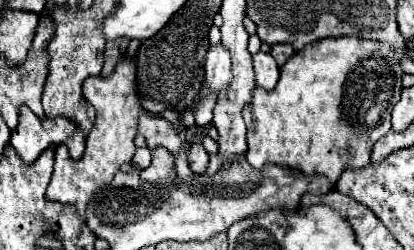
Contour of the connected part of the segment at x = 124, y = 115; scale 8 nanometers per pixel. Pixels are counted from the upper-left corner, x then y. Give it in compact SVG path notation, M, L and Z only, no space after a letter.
M122 58L118 66L114 68L112 76L108 78L88 78L82 86L84 98L90 106L96 108L96 122L94 128L88 134L86 140L86 152L84 156L74 162L68 156L66 146L56 148L56 164L54 164L54 174L46 190L46 200L48 202L60 202L66 206L74 206L76 212L86 218L86 208L92 196L102 188L108 186L114 178L114 174L120 170L122 164L132 162L134 156L134 138L136 138L136 126L138 126L138 116L144 112L140 106L140 100L136 98L136 64L134 60Z

